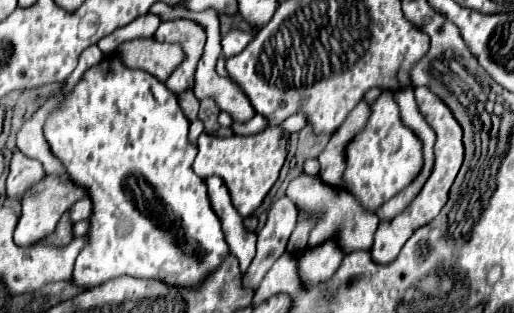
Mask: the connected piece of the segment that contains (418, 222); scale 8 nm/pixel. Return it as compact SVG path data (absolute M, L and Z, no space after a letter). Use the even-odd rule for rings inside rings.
M423 86L415 90L415 100L417 100L419 112L423 114L423 118L435 130L435 136L437 136L437 140L435 140L435 164L433 164L431 176L427 178L419 196L415 196L411 200L411 204L401 214L397 214L395 218L379 222L379 228L375 232L375 240L373 240L373 246L371 246L371 258L373 258L375 264L391 264L399 256L405 242L413 236L413 232L417 228L429 224L441 212L447 202L449 188L451 188L451 184L453 184L455 176L461 168L461 162L463 162L463 142L461 142L463 132L461 132L461 126L457 124L457 120L453 120L449 108Z

